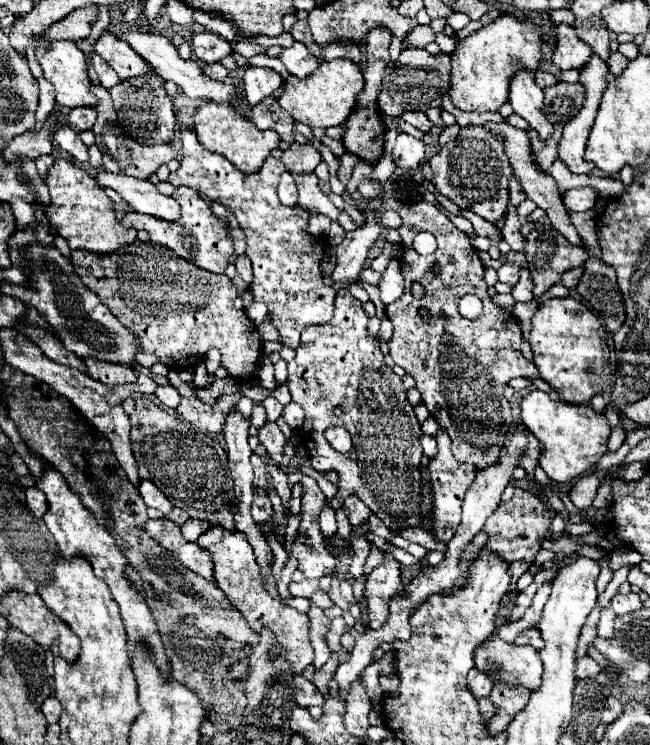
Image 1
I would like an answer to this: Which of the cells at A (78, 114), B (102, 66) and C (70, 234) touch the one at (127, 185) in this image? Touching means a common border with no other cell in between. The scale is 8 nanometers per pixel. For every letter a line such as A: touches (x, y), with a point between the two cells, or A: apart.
A: apart
B: apart
C: touches (98, 183)

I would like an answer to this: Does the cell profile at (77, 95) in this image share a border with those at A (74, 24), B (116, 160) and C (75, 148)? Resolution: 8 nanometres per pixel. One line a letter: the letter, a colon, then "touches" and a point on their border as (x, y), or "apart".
A: touches (60, 39)
B: touches (92, 94)
C: apart

